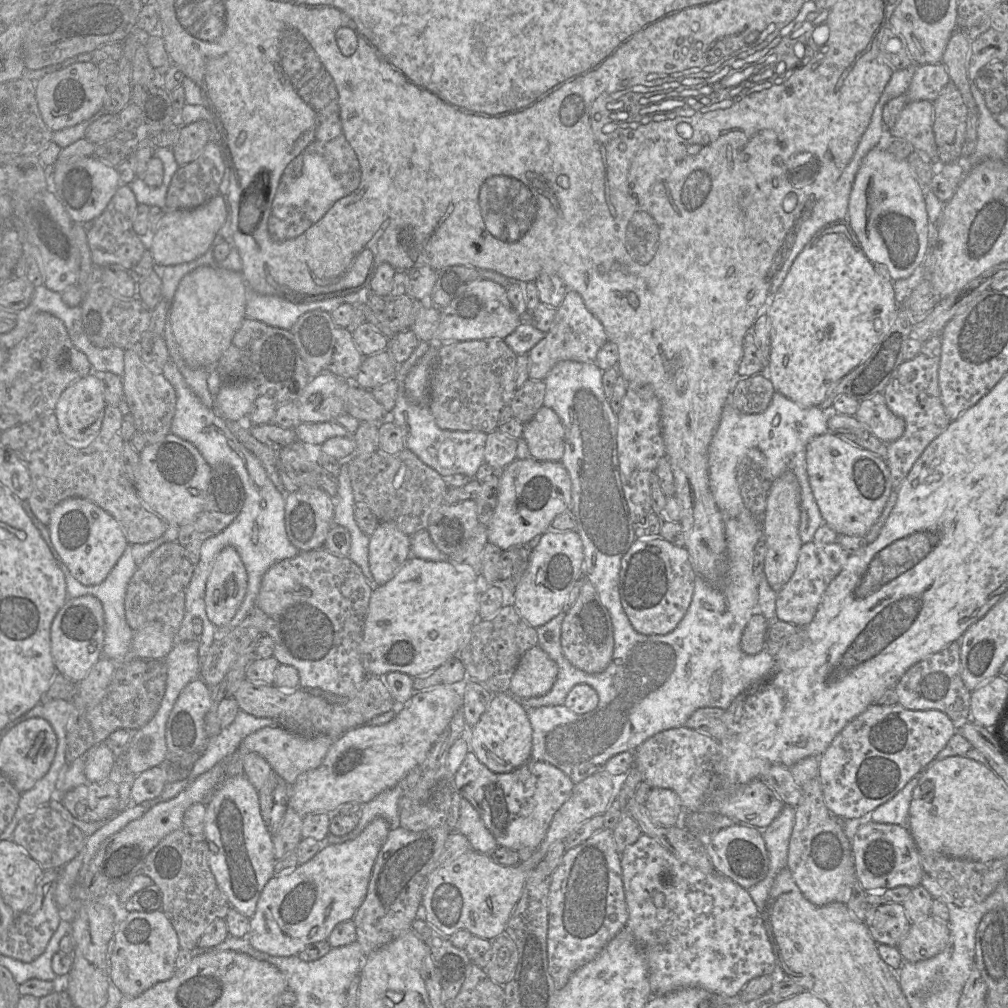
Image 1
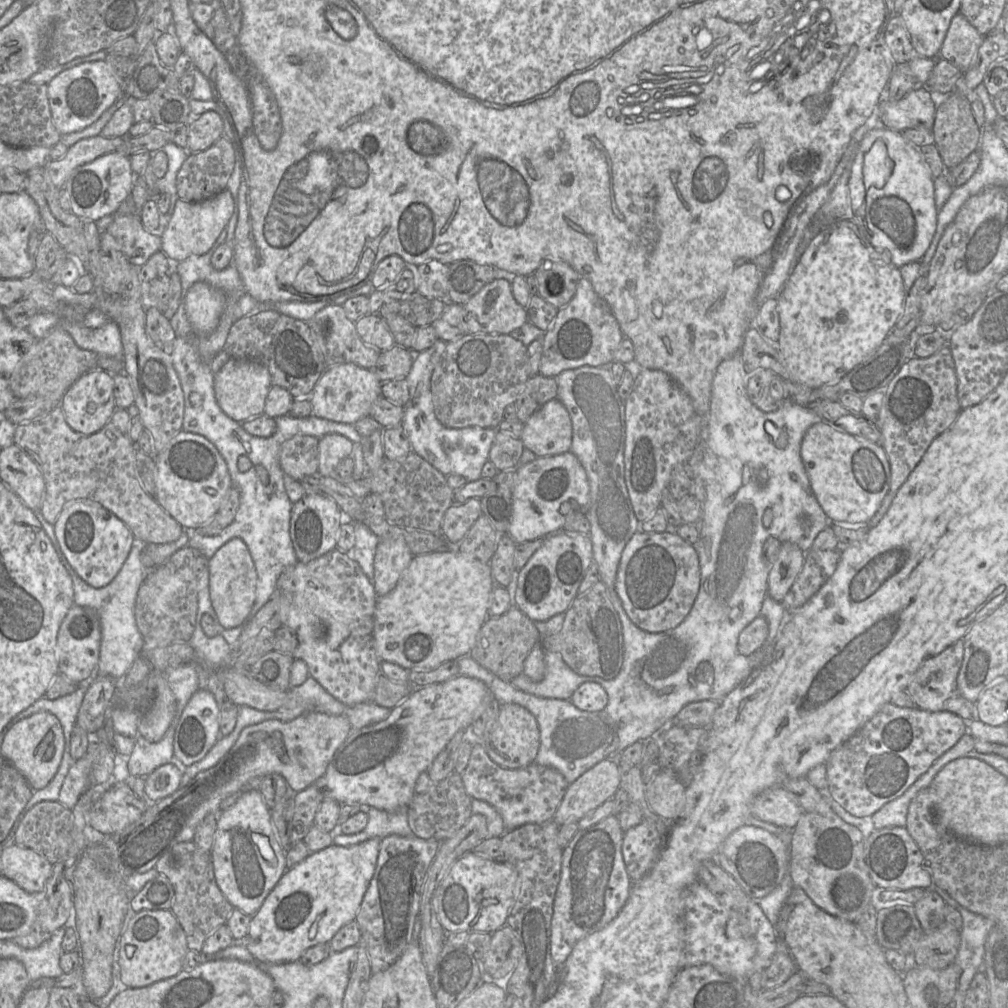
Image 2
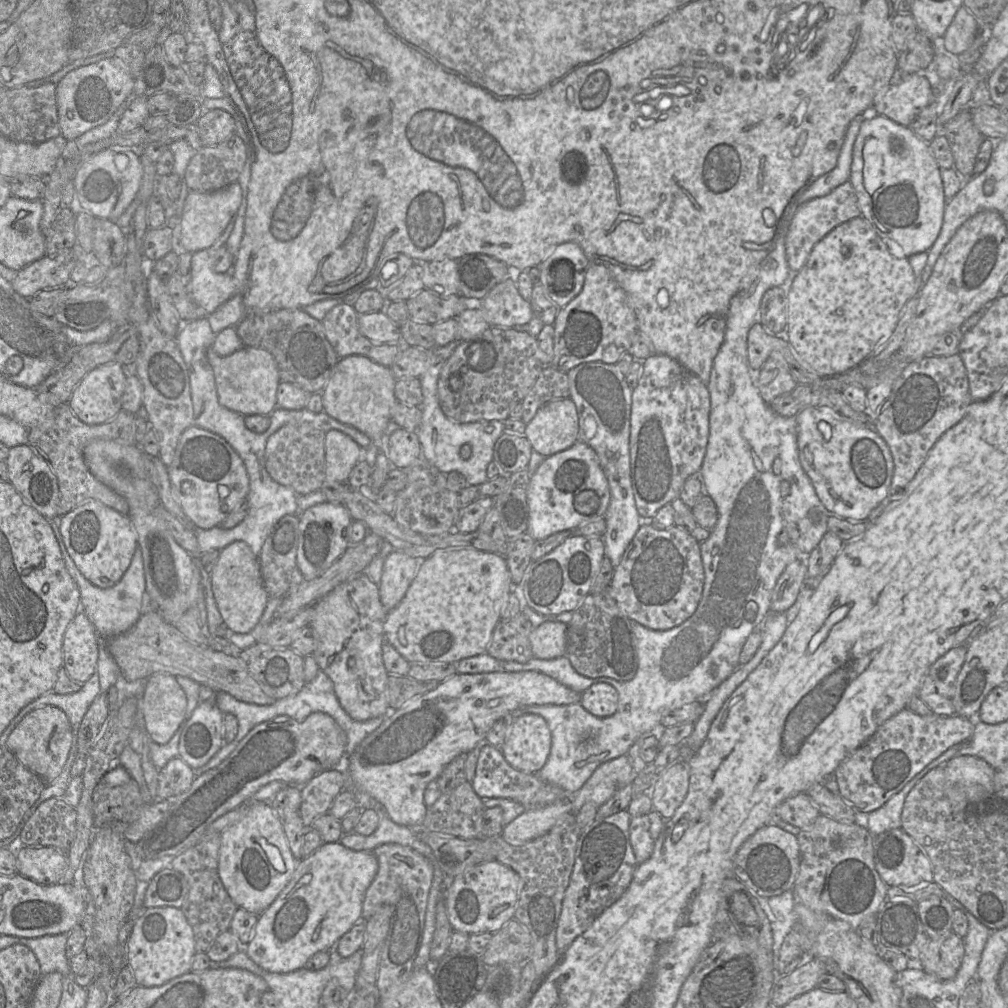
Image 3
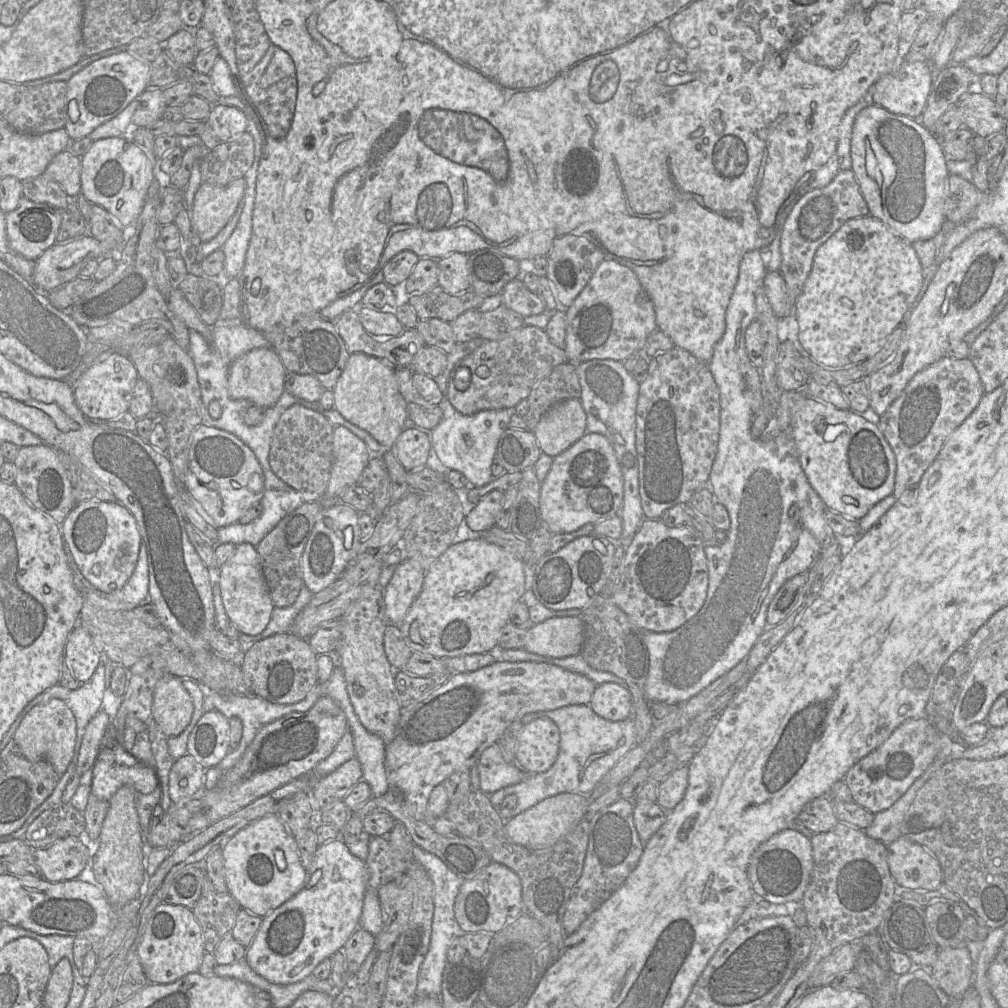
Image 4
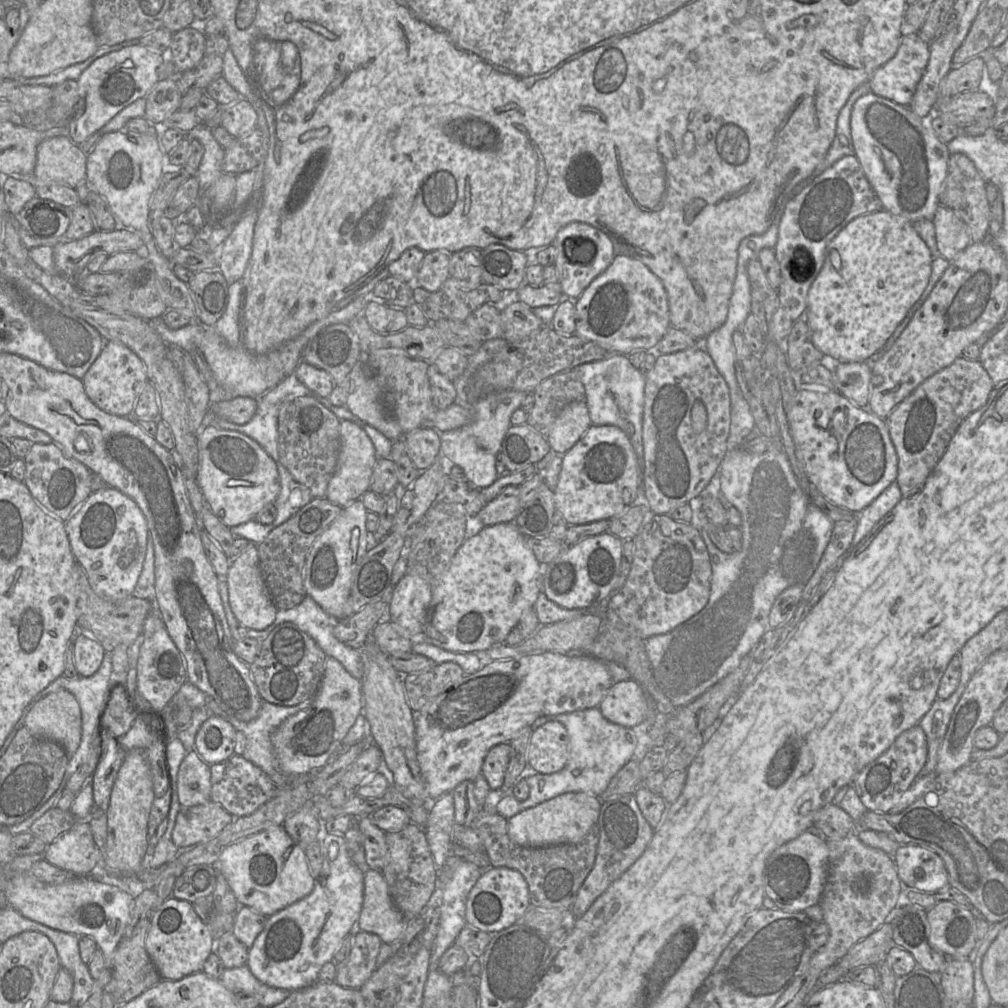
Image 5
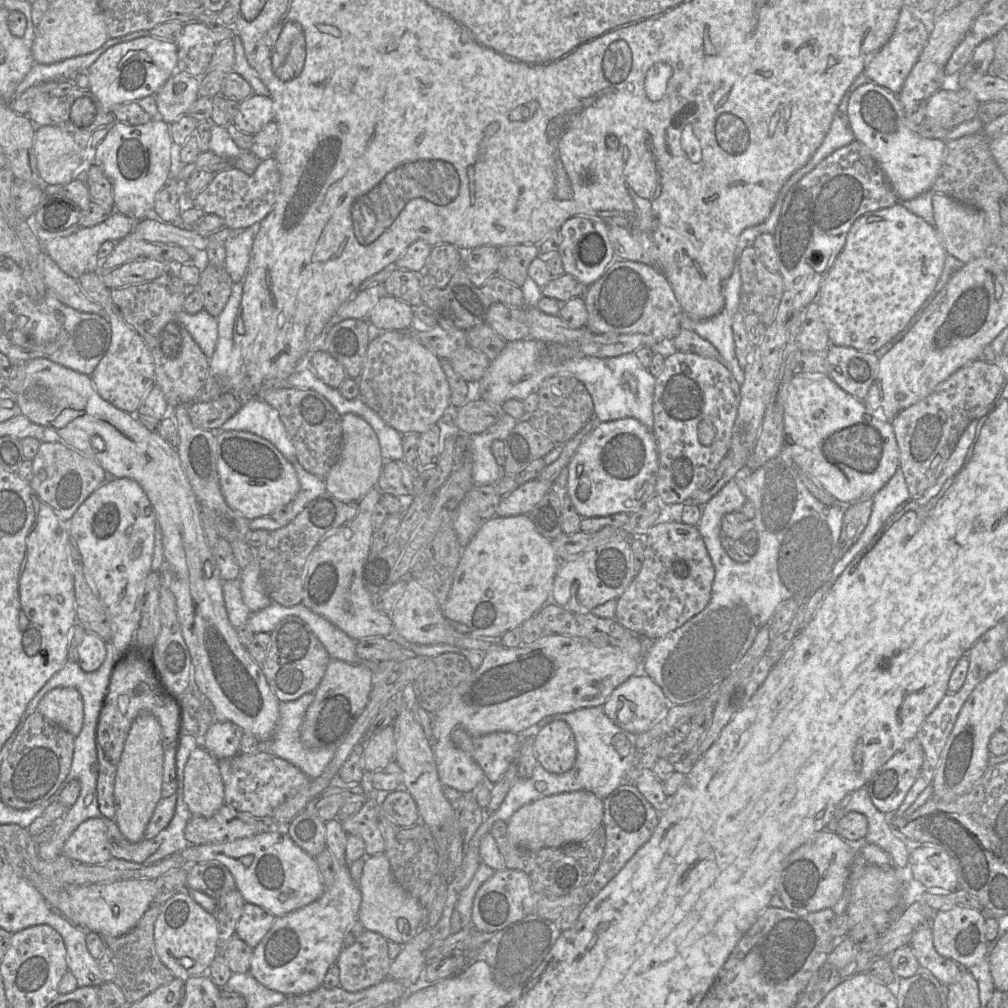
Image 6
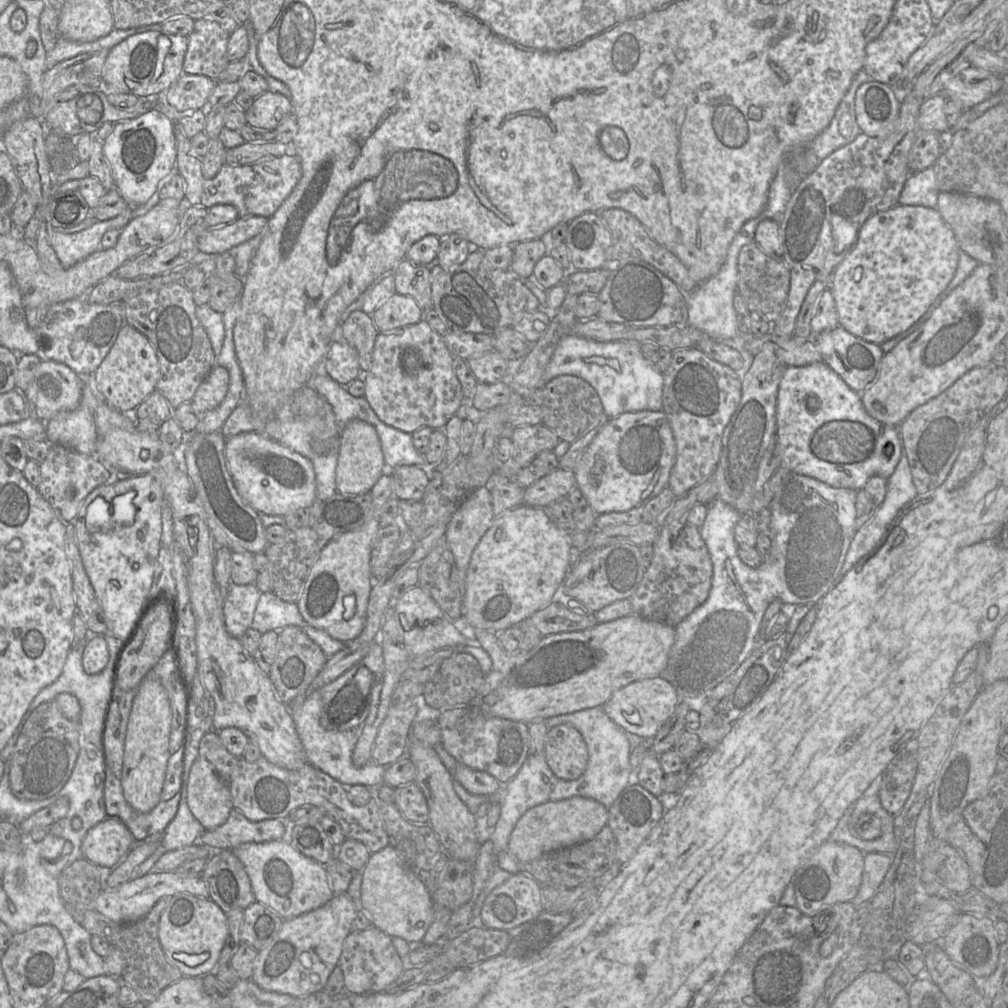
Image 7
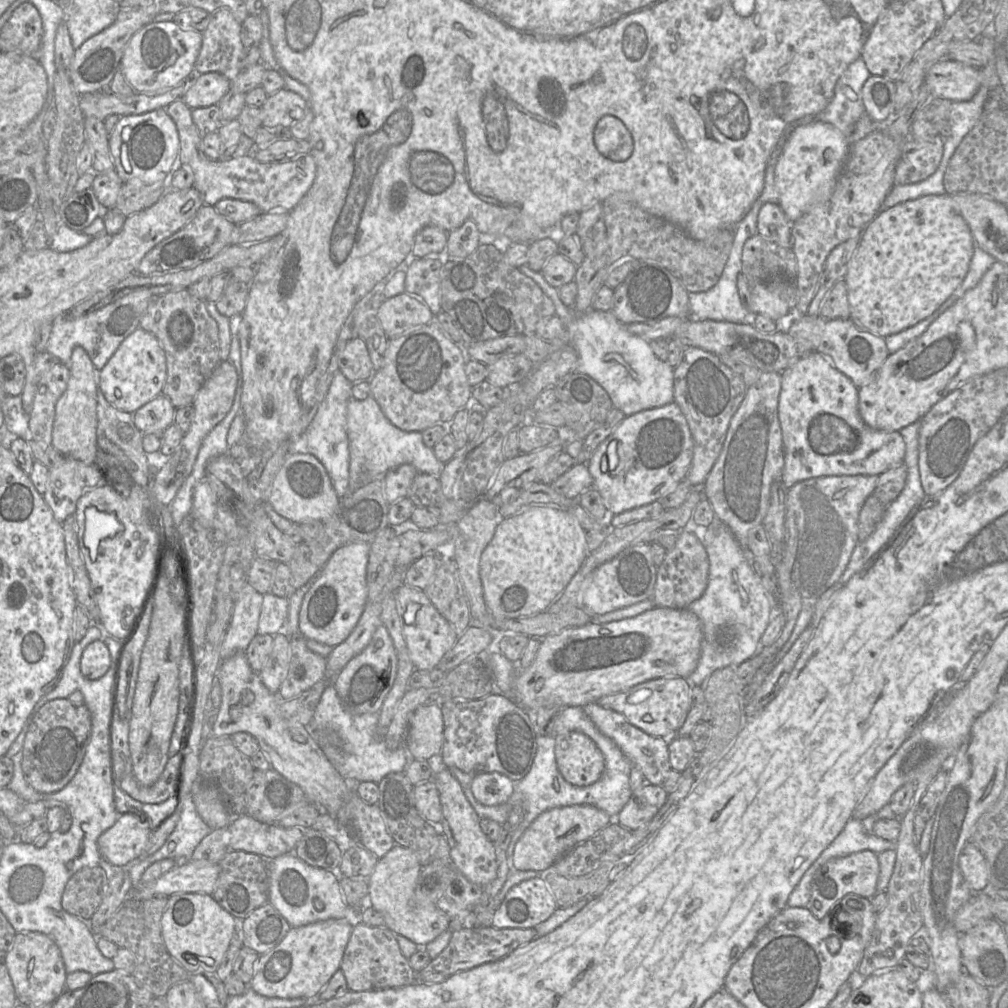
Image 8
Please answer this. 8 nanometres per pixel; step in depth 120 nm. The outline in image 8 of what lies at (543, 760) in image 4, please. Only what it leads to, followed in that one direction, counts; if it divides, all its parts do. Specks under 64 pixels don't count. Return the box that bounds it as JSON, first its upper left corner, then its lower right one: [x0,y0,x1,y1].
[555,731,605,787]

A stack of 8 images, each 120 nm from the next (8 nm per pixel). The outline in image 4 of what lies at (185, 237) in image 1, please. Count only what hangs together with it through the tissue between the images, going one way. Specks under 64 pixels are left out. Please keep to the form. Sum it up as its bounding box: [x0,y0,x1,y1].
[190,178,244,242]

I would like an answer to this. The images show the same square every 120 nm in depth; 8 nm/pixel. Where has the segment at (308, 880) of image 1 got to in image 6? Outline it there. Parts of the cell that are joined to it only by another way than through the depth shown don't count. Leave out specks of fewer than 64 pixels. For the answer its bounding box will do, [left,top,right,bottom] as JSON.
[250,819,361,996]

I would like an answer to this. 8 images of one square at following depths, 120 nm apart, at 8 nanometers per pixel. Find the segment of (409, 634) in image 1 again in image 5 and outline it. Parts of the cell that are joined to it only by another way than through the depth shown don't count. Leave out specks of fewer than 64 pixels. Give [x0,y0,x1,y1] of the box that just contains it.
[411,522,542,652]

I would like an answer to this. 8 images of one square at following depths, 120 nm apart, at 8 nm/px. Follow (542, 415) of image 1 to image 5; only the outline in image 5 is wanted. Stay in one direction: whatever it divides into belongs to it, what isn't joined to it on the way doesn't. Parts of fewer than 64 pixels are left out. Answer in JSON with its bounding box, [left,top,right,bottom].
[547,402,592,455]

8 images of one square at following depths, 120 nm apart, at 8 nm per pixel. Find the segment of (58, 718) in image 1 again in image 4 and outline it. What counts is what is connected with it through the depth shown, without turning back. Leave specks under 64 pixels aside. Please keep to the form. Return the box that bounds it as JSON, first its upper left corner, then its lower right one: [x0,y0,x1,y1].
[17,660,107,764]

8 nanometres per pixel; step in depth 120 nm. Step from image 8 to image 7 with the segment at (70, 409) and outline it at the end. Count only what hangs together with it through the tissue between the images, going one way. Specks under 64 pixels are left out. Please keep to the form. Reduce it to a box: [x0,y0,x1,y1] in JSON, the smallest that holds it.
[46,378,97,455]

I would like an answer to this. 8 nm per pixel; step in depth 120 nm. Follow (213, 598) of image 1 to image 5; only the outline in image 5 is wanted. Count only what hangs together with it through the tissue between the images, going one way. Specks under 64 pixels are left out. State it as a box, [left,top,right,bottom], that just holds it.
[220,543,278,630]

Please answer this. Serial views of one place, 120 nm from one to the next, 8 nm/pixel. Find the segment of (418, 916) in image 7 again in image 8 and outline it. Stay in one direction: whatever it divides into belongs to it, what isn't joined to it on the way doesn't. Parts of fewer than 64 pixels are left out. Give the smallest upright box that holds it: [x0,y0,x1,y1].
[367,844,450,946]

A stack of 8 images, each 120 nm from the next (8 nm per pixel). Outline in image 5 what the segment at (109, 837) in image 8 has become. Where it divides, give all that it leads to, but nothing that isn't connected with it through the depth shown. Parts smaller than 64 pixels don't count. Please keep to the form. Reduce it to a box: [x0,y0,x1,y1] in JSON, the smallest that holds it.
[43,820,103,876]

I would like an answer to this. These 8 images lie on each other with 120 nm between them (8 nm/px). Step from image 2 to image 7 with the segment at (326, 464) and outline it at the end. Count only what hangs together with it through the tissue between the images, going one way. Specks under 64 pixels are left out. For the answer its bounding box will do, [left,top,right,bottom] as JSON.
[336,419,386,494]

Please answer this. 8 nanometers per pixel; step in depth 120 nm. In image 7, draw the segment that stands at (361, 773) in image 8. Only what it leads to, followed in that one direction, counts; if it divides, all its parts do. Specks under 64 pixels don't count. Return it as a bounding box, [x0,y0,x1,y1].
[286,691,385,789]

